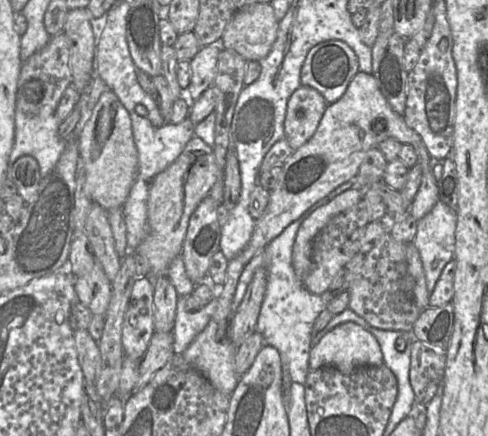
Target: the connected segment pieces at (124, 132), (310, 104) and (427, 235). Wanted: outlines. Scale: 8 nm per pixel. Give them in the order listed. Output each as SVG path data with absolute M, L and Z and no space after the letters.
M107 89L92 110L79 136L79 159L76 172L83 168L84 193L92 203L106 211L123 207L138 170L138 152L128 111L116 94Z
M301 85L287 102L284 138L293 150L305 144L315 133L328 103L314 88Z
M441 201L417 221L417 232L412 243L419 251L429 294L444 269L454 258L457 211Z

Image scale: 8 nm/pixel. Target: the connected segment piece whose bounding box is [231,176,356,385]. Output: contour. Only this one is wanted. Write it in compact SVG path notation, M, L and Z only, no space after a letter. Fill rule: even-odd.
M356 176L334 189L306 210L297 220L289 224L278 237L255 255L246 264L239 277L231 304L231 310L234 314L244 297L254 272L257 268L264 267L267 271L267 285L257 319L256 331L262 335L265 345L277 349L280 353L281 363L288 364L291 381L302 385L305 384L307 375L311 371L309 369L309 353L311 350L310 342L313 337L313 325L320 313L326 308L326 302L322 296L310 293L303 282L296 277L292 266L293 244L301 223L312 212L327 204L337 195L352 188L355 184Z

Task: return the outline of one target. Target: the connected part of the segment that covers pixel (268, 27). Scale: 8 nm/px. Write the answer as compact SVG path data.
M254 3L232 16L225 26L220 45L247 61L260 61L270 52L278 25L270 3Z

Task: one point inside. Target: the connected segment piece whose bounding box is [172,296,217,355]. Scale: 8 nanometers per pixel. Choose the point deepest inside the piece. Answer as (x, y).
(188, 325)

